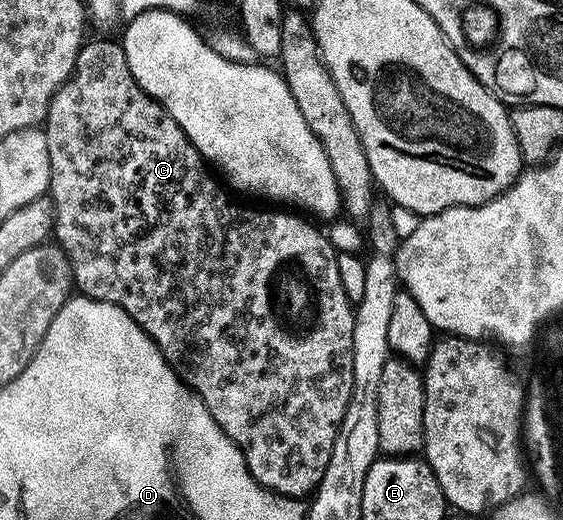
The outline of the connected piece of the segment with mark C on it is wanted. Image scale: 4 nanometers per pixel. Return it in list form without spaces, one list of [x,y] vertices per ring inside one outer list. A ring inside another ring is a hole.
[[[98,38],[95,42],[83,41],[69,80],[52,96],[44,129],[50,161],[48,198],[54,207],[52,234],[57,245],[62,247],[62,253],[70,261],[73,285],[77,289],[79,286],[82,289],[79,291],[85,297],[111,302],[128,312],[132,320],[136,320],[139,328],[157,344],[167,362],[180,368],[190,389],[202,399],[220,429],[238,445],[258,483],[266,490],[273,490],[274,493],[289,498],[305,499],[313,495],[328,468],[333,444],[340,431],[341,421],[344,420],[353,388],[355,307],[340,284],[338,254],[329,237],[323,231],[321,234],[313,226],[313,221],[297,213],[287,212],[282,208],[253,210],[250,206],[233,202],[226,195],[227,187],[218,186],[217,180],[210,175],[211,167],[194,147],[192,140],[188,140],[184,128],[180,128],[176,120],[172,120],[170,113],[155,98],[148,96],[144,88],[140,88],[140,84],[136,84],[132,68],[128,68],[128,60],[124,56],[124,48],[117,41],[109,42],[106,38]]]

